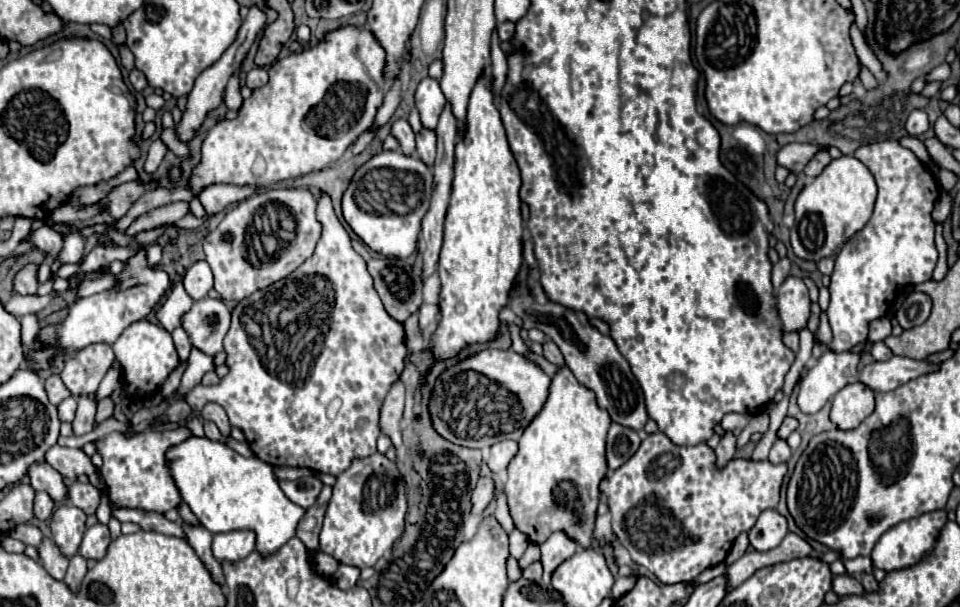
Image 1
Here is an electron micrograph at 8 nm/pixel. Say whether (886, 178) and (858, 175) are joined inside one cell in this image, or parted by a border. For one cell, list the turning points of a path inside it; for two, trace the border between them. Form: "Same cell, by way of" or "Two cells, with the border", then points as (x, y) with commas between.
Two cells, with the border (839, 253), (843, 246), (859, 230), (862, 230), (871, 219), (878, 192), (873, 175), (869, 172), (867, 166), (854, 156)

